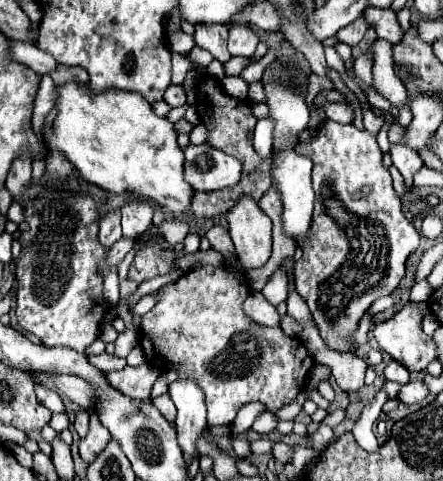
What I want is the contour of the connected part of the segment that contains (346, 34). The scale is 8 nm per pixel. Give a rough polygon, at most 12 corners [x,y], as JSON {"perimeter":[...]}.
{"perimeter":[[366,19],[358,21],[336,33],[340,43],[354,47],[362,41]]}

